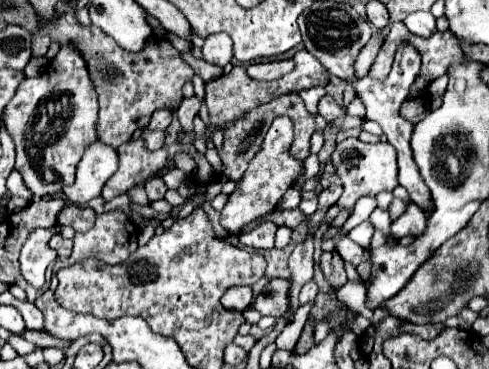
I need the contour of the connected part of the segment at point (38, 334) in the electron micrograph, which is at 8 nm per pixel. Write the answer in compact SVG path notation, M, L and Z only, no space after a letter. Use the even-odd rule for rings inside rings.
M23 330L23 334L19 334L21 338L25 338L27 342L33 342L41 348L45 346L55 346L55 348L61 348L61 350L67 350L69 348L69 342L71 340L59 340L59 338L53 338L53 334L49 334L47 330Z

